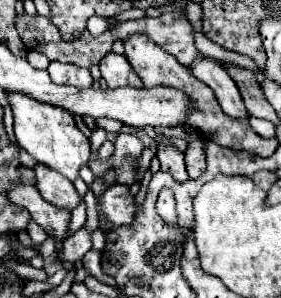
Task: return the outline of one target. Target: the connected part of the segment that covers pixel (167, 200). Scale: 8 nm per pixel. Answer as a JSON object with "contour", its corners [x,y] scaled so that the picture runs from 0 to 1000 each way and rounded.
{"contour":[[[587,631],[587,644],[566,651],[566,671],[559,671],[559,711],[566,725],[580,725],[587,745],[616,752],[630,738],[630,718],[623,718],[623,664],[616,664],[616,644]]]}

